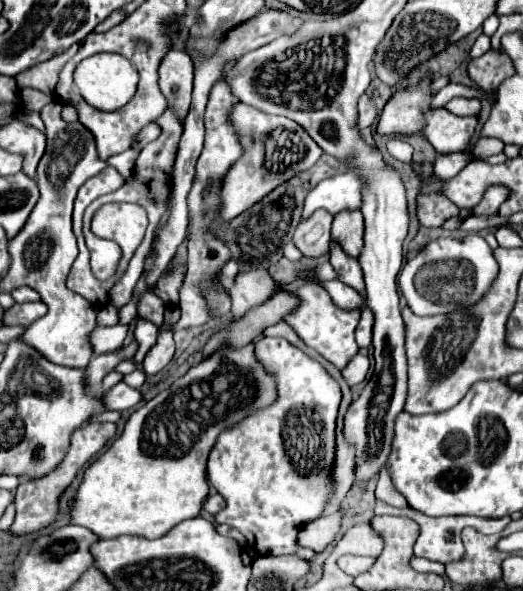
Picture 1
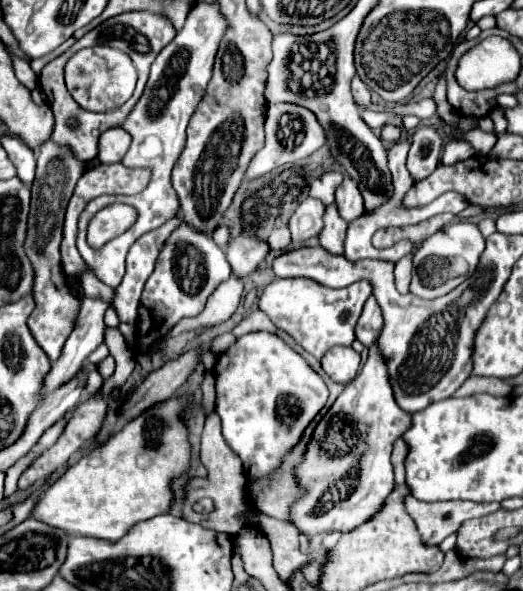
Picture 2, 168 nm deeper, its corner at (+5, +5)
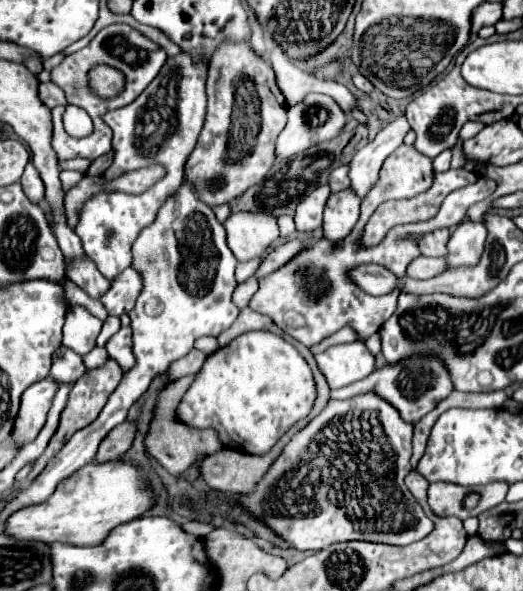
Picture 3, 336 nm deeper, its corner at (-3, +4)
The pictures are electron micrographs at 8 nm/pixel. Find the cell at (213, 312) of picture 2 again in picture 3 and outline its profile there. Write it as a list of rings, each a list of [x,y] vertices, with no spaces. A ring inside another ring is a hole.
[[[253,257],[251,261],[243,261],[243,263],[237,263],[237,273],[235,273],[235,277],[237,277],[237,281],[241,283],[243,279],[249,279],[253,273],[255,273],[255,269],[259,267],[259,259],[257,257]]]

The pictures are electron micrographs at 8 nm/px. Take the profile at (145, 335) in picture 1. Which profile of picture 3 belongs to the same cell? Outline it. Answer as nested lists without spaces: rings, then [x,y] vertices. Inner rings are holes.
[[[125,269],[119,277],[111,281],[111,287],[101,297],[101,303],[109,315],[119,317],[123,313],[129,313],[131,307],[135,305],[135,295],[139,293],[139,287],[141,287],[139,277],[135,277],[131,269]]]

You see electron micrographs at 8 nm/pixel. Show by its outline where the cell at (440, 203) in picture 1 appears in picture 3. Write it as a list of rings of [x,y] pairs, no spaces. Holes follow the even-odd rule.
[[[439,229],[423,239],[419,239],[419,249],[425,257],[445,257],[447,255],[447,241],[449,241],[449,229]]]

